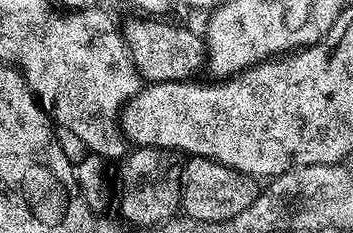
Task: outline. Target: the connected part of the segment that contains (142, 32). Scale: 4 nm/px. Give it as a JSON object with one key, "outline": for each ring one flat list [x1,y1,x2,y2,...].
{"outline":[[139,19,125,25,127,46,135,56,135,66,148,82,189,81,209,61,208,46,202,36,183,25,170,25,167,19]]}

